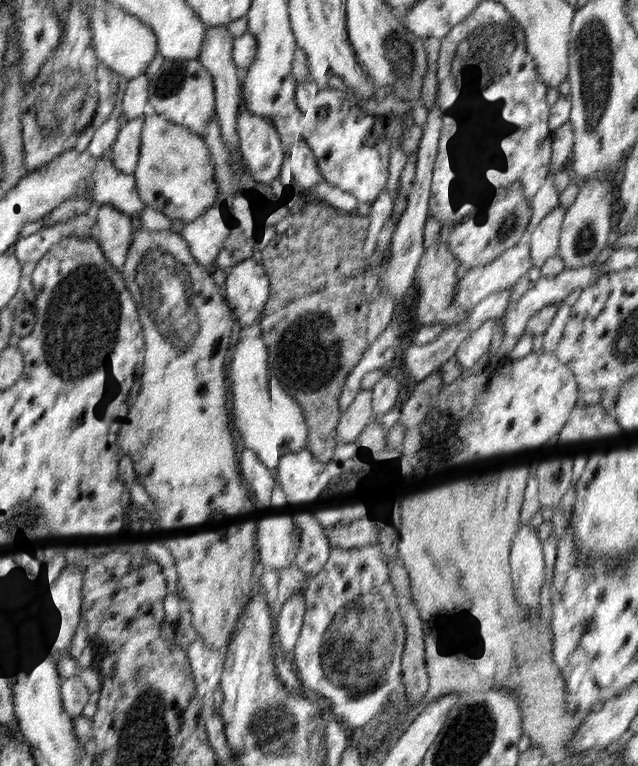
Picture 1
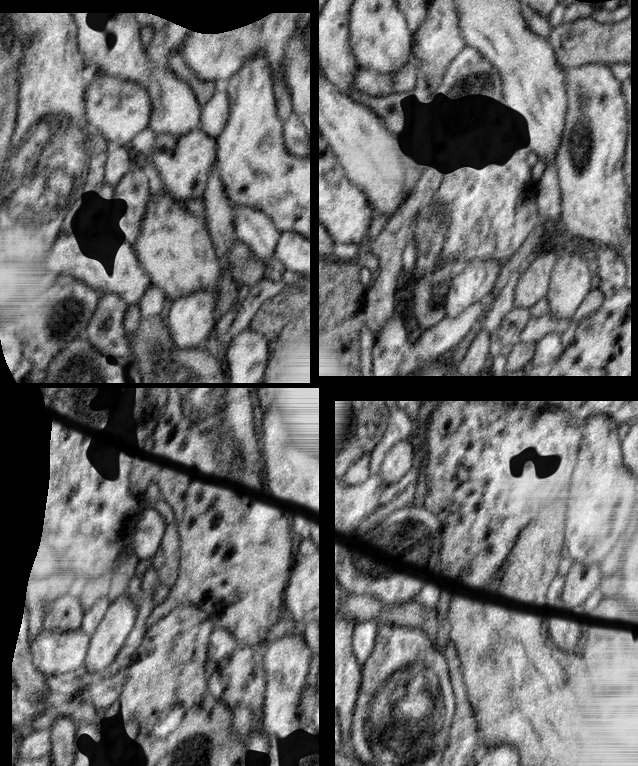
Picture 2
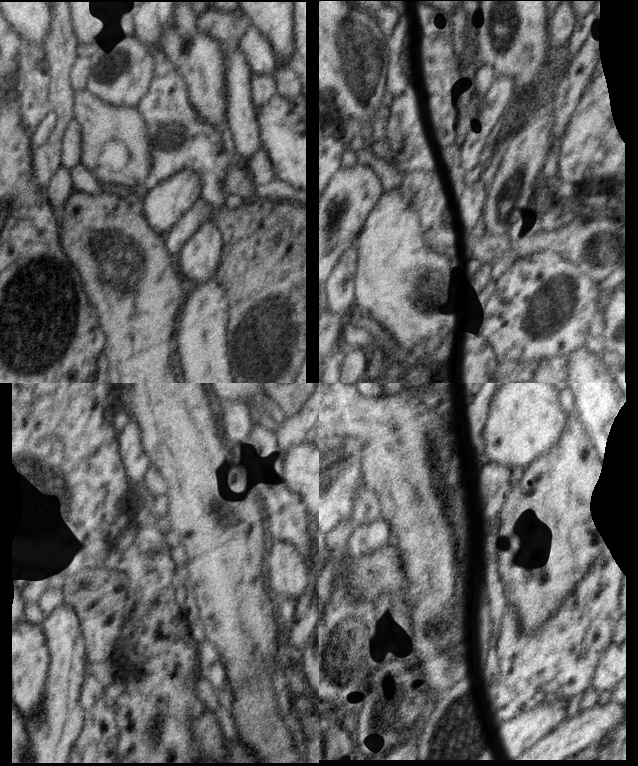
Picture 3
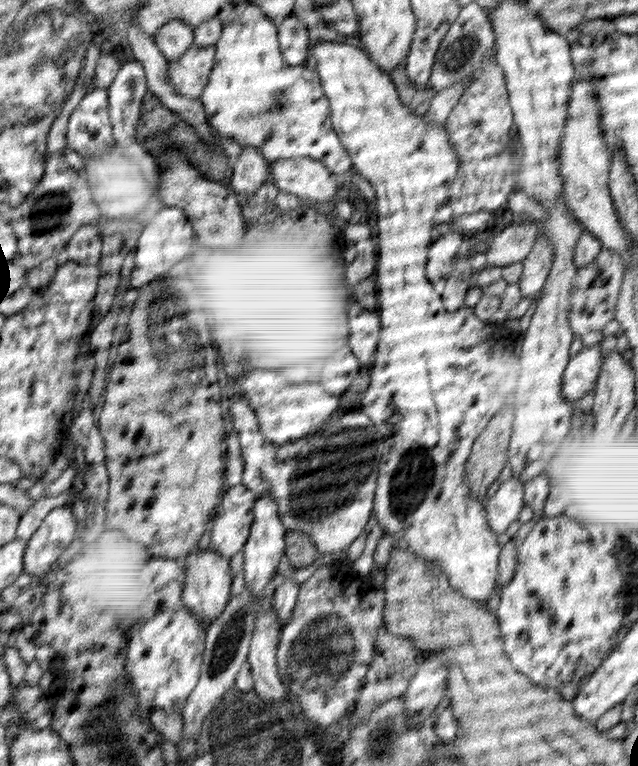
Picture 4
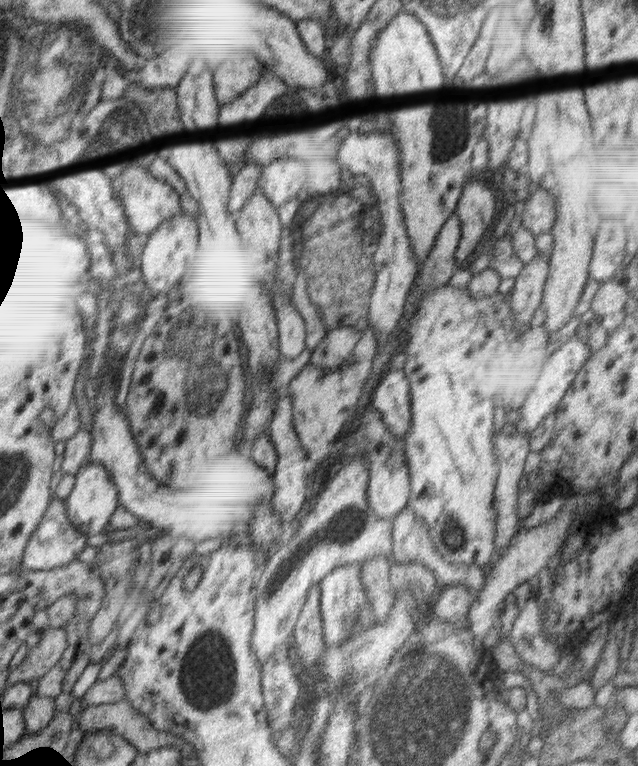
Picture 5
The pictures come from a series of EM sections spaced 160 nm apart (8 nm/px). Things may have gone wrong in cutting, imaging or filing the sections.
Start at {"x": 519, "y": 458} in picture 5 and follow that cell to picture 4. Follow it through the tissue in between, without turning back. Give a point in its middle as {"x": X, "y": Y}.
{"x": 505, "y": 508}

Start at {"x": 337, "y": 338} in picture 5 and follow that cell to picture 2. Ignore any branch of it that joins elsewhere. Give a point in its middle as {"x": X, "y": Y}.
{"x": 399, "y": 462}

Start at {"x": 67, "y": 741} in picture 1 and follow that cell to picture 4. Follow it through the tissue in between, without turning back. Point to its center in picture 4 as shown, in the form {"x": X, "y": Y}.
{"x": 42, "y": 763}

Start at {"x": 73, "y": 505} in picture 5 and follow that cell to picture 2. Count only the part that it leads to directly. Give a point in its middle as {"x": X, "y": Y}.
{"x": 108, "y": 639}

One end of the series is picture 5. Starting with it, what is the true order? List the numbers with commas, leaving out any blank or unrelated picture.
5, 4, 2, 1, 3

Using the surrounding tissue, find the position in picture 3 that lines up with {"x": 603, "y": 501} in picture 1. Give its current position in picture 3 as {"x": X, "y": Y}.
{"x": 542, "y": 507}

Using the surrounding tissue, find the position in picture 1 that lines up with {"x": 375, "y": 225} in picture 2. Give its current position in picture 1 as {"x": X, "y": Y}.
{"x": 385, "y": 179}

